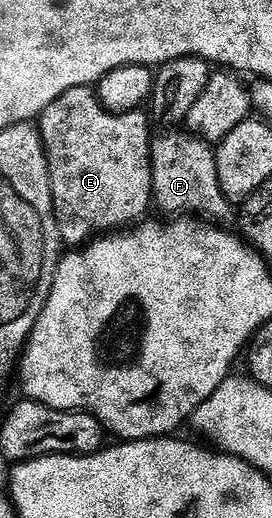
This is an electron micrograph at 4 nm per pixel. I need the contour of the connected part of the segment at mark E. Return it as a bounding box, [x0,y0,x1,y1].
[39,87,151,247]

